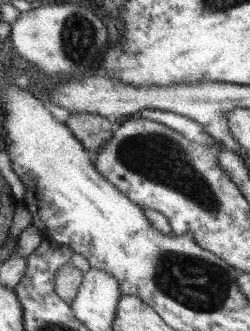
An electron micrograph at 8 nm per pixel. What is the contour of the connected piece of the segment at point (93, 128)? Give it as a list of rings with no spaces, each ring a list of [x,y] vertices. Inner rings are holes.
[[[74,113],[66,119],[65,125],[92,157],[97,156],[103,143],[109,141],[113,135],[113,121],[92,113]]]

